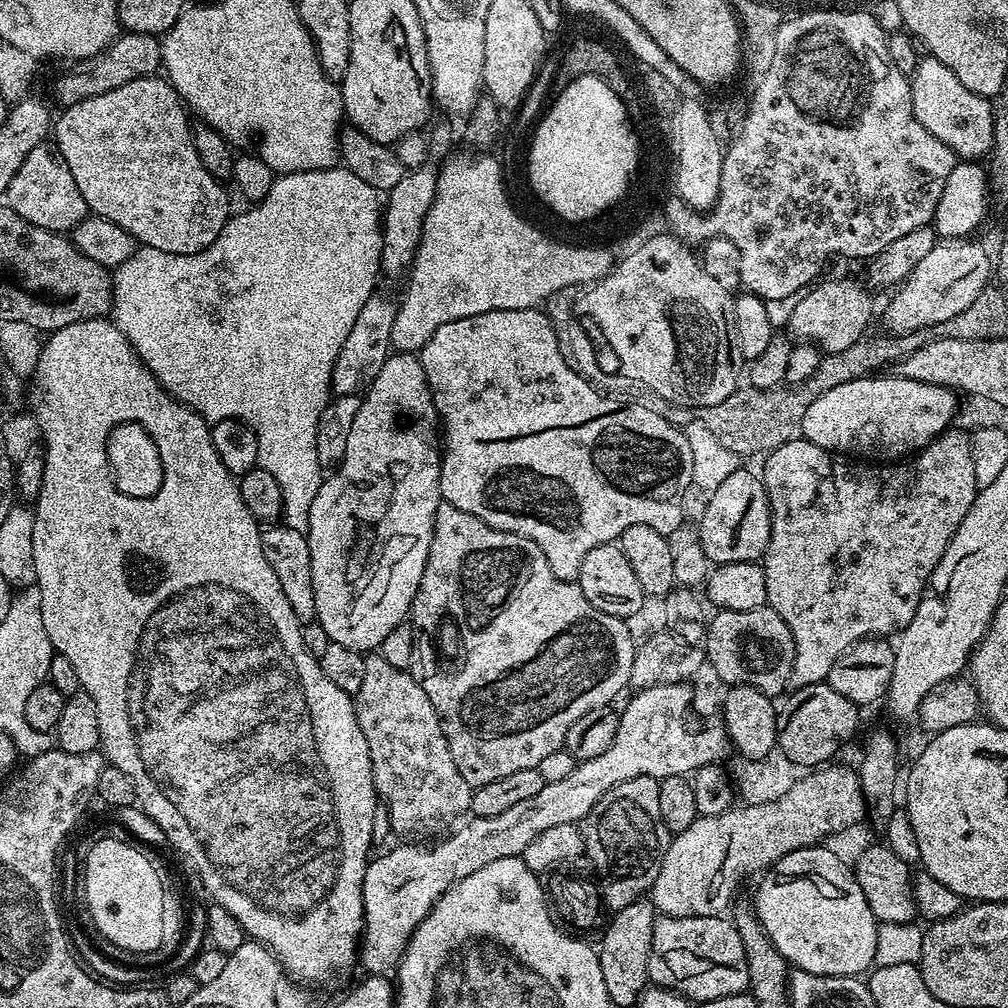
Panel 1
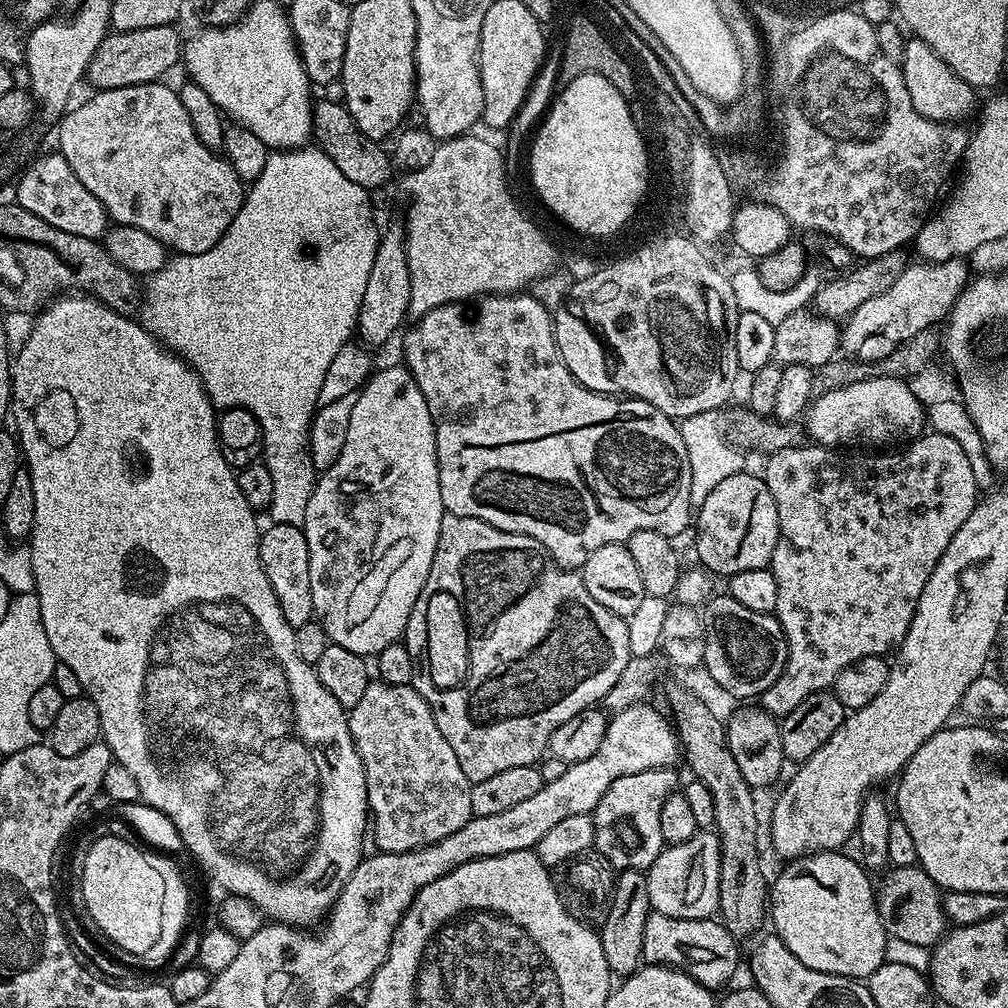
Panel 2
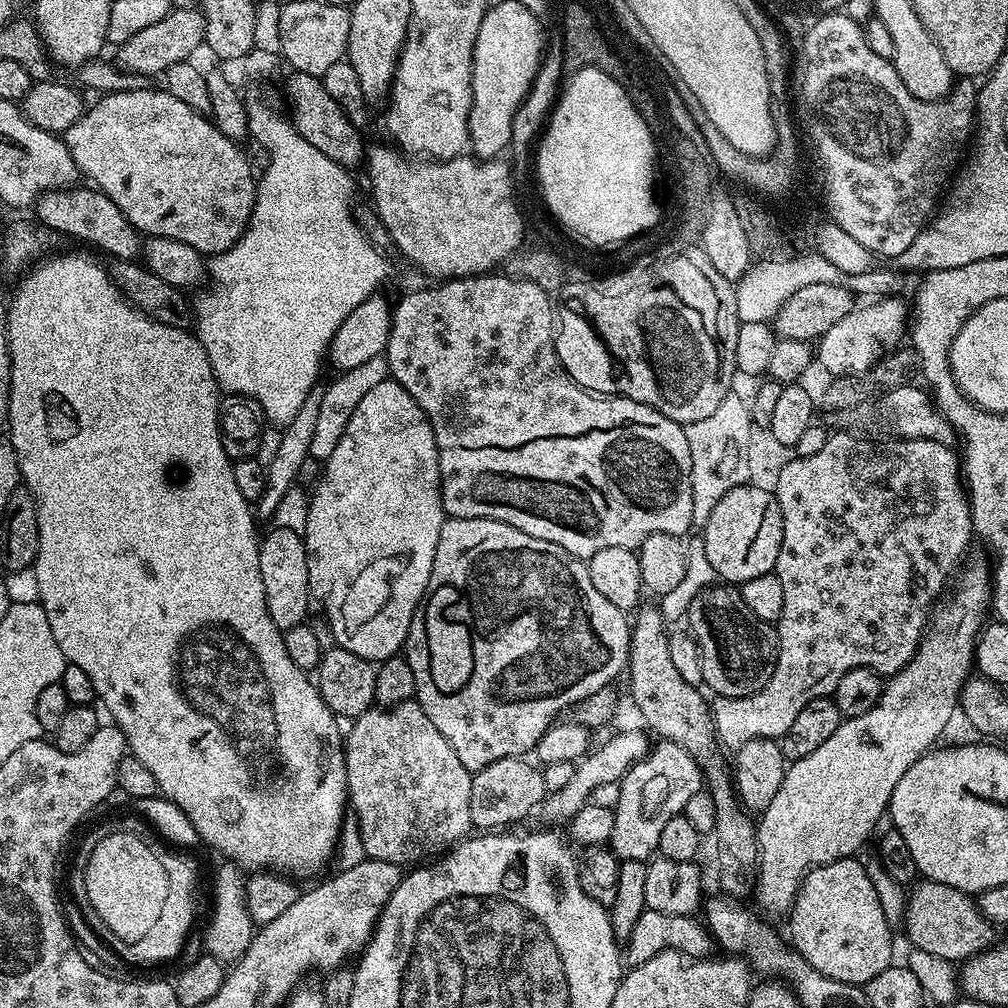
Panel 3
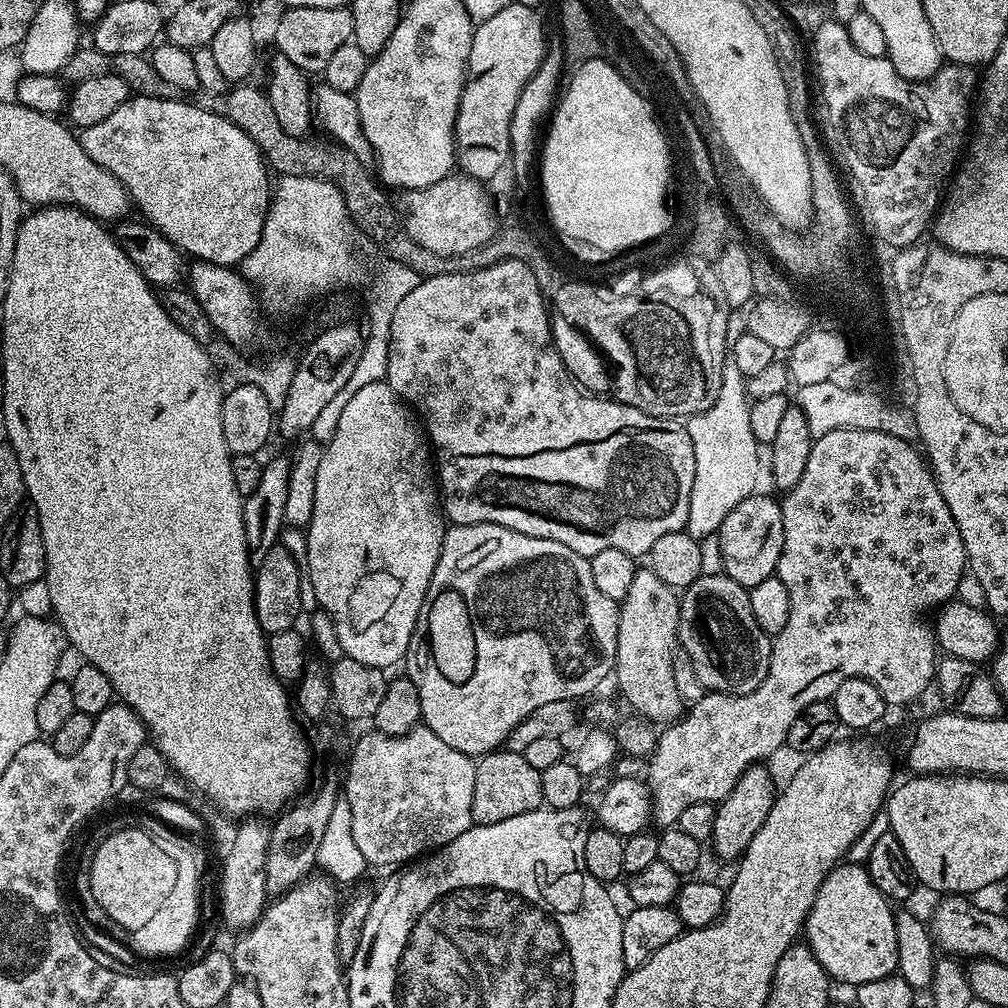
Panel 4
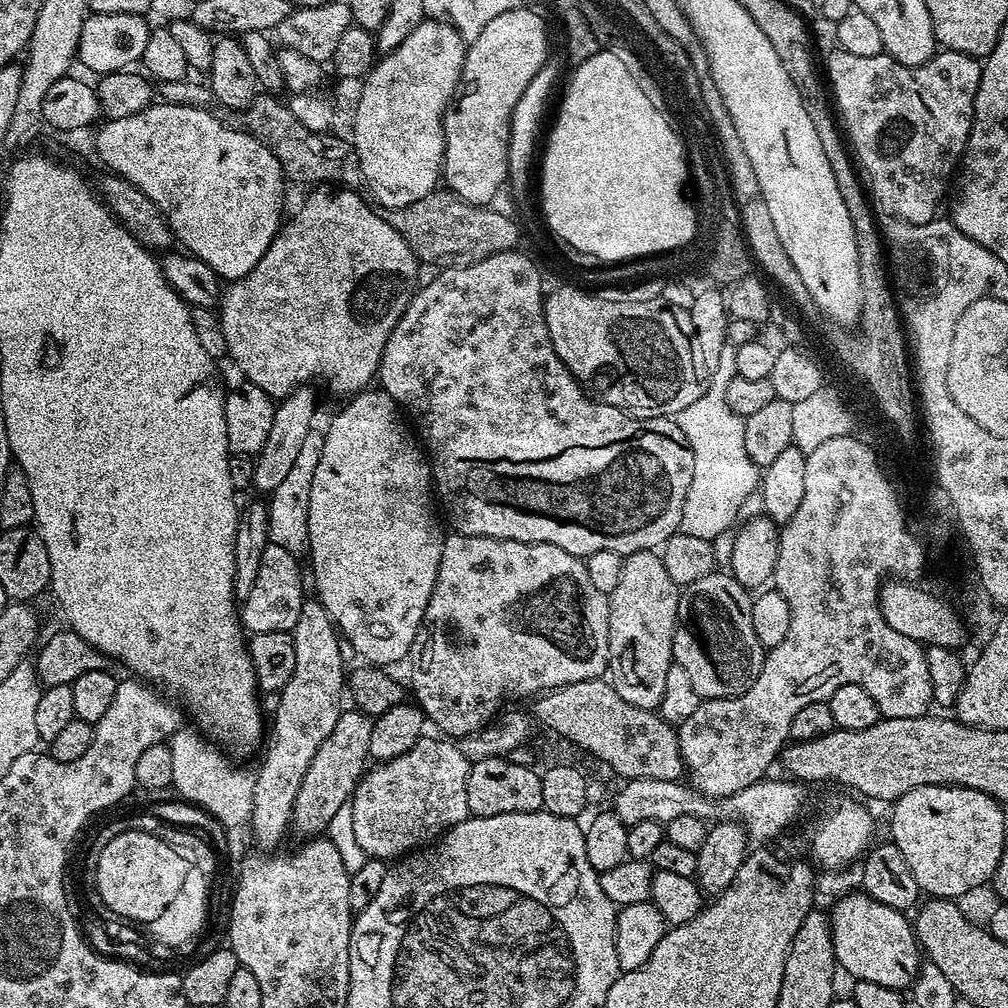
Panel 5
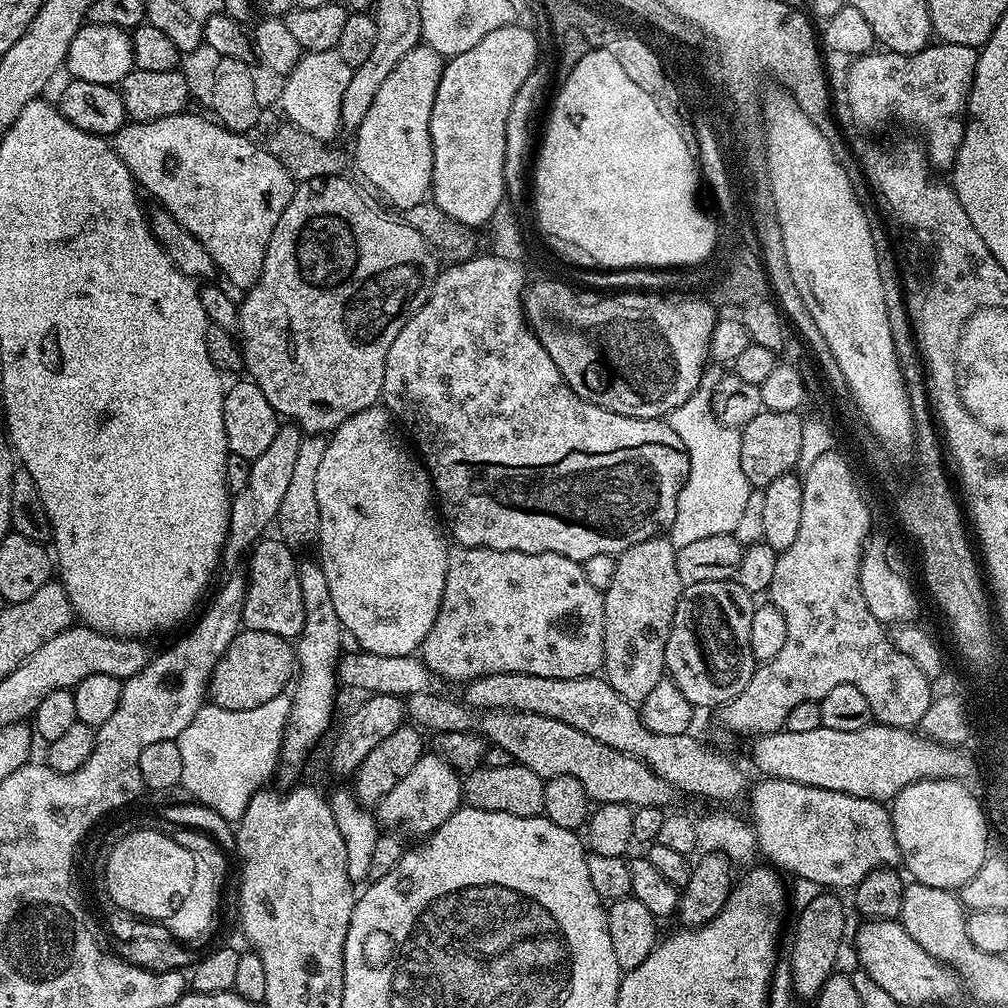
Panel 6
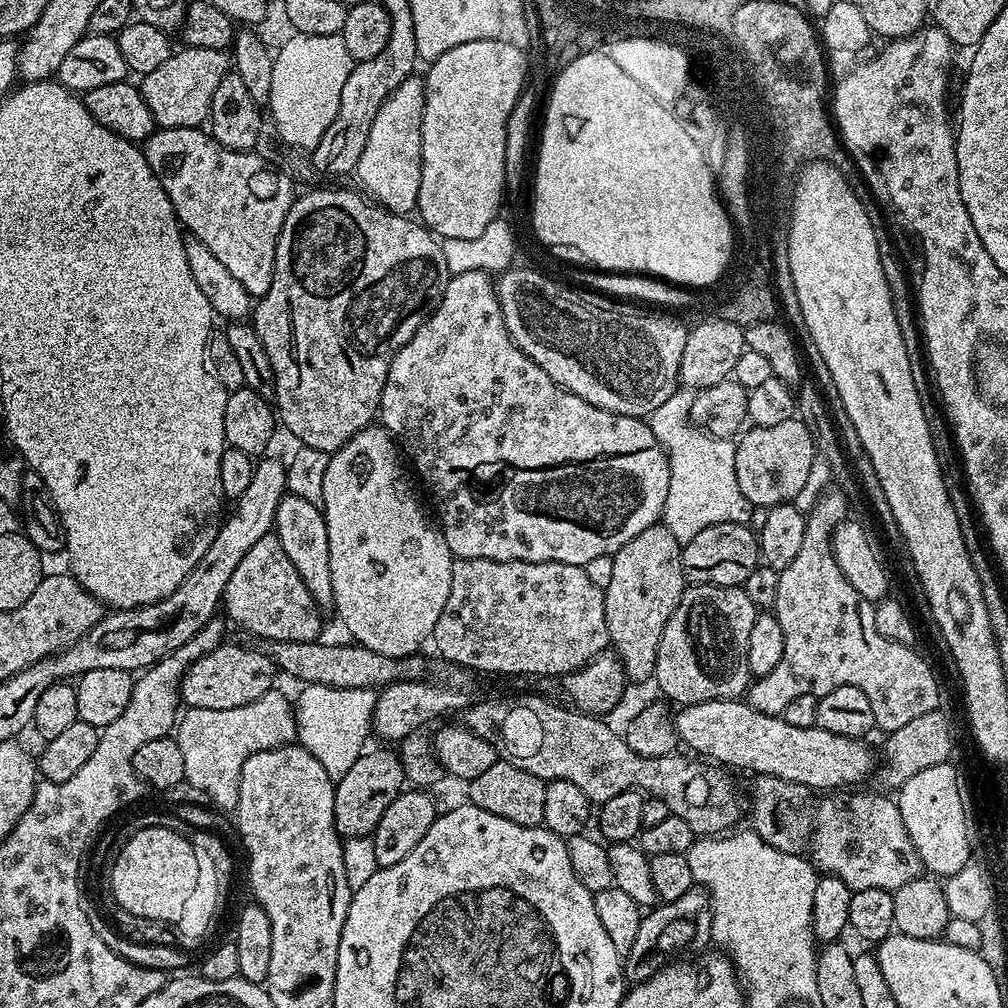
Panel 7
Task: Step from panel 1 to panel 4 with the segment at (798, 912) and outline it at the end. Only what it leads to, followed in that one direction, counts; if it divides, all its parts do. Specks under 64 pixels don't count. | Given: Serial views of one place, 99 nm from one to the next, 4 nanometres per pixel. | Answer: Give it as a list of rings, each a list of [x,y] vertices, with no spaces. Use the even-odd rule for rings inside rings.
[[[848,863],[837,864],[818,886],[818,894],[804,919],[802,936],[829,978],[855,986],[897,971],[898,934],[894,934],[893,905],[874,886],[867,867]]]

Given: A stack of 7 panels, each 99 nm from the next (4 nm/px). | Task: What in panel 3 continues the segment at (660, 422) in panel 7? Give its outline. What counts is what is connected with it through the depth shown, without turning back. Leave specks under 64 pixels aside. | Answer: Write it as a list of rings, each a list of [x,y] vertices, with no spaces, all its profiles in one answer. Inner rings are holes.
[[[729,394],[710,414],[698,422],[684,425],[686,442],[690,442],[690,486],[692,487],[692,523],[702,526],[718,506],[718,502],[739,484],[747,484],[750,474],[749,449],[750,434],[753,430],[752,410],[747,399],[737,394]]]

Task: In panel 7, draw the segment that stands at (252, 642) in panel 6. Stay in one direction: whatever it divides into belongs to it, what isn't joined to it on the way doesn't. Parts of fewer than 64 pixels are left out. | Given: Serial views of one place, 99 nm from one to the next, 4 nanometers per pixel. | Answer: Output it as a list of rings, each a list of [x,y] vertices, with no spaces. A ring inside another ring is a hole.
[[[221,643],[220,647],[202,658],[194,660],[188,667],[184,679],[180,681],[180,698],[188,708],[206,707],[209,710],[234,710],[235,707],[246,706],[273,690],[276,676],[278,677],[276,663],[259,647],[247,648],[244,644],[228,643]]]

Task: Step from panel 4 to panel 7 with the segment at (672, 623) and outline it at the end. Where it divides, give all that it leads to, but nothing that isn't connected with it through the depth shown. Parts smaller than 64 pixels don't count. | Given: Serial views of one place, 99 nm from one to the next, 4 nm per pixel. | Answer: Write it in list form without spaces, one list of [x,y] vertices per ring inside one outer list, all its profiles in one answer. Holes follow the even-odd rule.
[[[657,522],[642,530],[642,534],[630,538],[630,542],[626,542],[626,546],[622,546],[612,556],[614,574],[610,578],[610,586],[603,588],[604,613],[611,651],[620,659],[625,677],[629,681],[651,681],[655,677],[658,642],[662,638],[662,630],[666,622],[670,622],[670,614],[674,614],[686,587],[684,567],[680,561],[681,547],[674,534],[670,534],[663,523]]]

